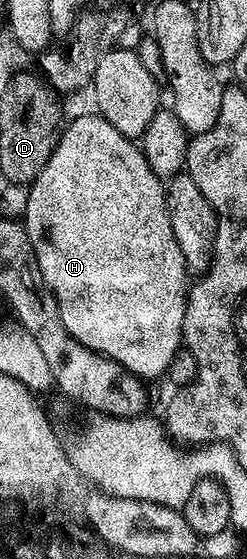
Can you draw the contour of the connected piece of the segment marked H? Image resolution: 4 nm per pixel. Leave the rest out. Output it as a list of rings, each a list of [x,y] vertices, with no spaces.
[[[96,112],[81,114],[73,123],[66,125],[61,131],[61,139],[47,164],[39,172],[39,176],[28,187],[27,208],[23,215],[23,225],[31,240],[31,248],[37,257],[39,268],[43,272],[43,280],[59,304],[59,316],[63,316],[63,328],[71,332],[79,344],[91,348],[95,353],[117,362],[122,369],[141,380],[161,378],[165,369],[171,364],[171,356],[182,349],[183,316],[185,315],[185,299],[187,297],[187,267],[183,260],[183,252],[179,252],[179,244],[175,241],[175,232],[171,228],[171,216],[165,203],[166,183],[151,172],[151,164],[143,156],[140,145],[134,139],[123,136],[107,120]]]

